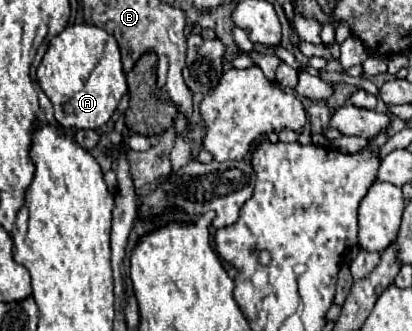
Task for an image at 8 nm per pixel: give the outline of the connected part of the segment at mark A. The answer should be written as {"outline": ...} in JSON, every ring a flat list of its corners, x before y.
{"outline":[[70,25,58,33,38,67,38,83,54,105,54,117,64,129,98,129,128,93,118,43,94,25]]}

